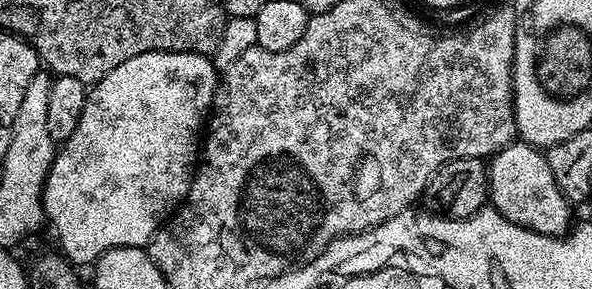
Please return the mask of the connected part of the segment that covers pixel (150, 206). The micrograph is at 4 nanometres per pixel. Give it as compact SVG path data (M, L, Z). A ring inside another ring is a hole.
M146 52L137 54L137 58L129 58L129 62L121 62L121 66L117 66L117 70L109 70L109 74L105 74L105 78L101 78L86 93L86 100L76 129L56 151L55 161L43 187L43 215L49 228L51 224L60 246L63 247L62 255L72 265L91 266L101 254L114 248L142 248L150 244L155 236L155 231L162 228L168 217L186 201L187 191L191 188L191 182L197 171L197 161L201 156L201 137L204 135L209 113L215 103L216 91L217 69L207 56L198 56L196 52Z

